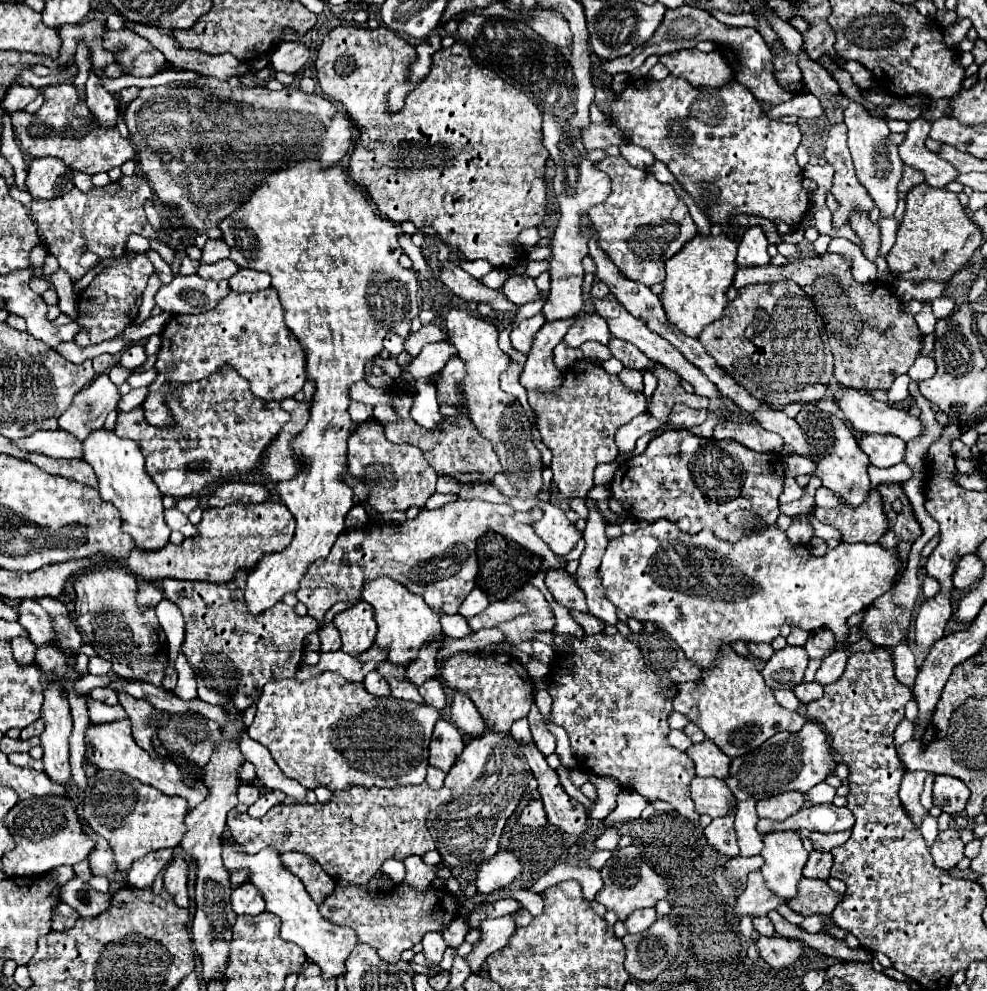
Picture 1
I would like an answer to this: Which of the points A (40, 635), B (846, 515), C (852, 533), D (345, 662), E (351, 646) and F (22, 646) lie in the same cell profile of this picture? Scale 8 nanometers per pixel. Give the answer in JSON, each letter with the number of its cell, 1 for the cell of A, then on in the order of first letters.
{"A":1,"B":2,"C":2,"D":3,"E":4,"F":5}

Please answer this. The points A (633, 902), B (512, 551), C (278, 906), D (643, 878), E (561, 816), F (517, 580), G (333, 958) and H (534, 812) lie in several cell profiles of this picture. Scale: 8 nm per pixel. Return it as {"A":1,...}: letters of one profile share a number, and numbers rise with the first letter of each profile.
{"A":1,"B":2,"C":3,"D":1,"E":4,"F":2,"G":3,"H":5}

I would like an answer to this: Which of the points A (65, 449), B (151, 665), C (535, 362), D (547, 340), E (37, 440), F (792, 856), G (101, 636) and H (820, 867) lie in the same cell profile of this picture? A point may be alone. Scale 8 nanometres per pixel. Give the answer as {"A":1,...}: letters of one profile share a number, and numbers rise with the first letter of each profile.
{"A":1,"B":2,"C":3,"D":3,"E":1,"F":4,"G":2,"H":5}

